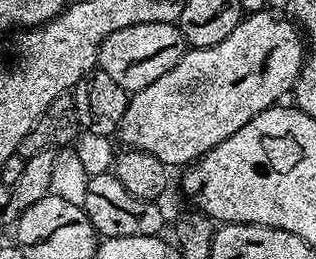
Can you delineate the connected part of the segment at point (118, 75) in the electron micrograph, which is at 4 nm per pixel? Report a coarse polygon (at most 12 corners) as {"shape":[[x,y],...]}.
{"shape":[[174,23],[116,30],[100,73],[136,92],[171,72],[186,40]]}

